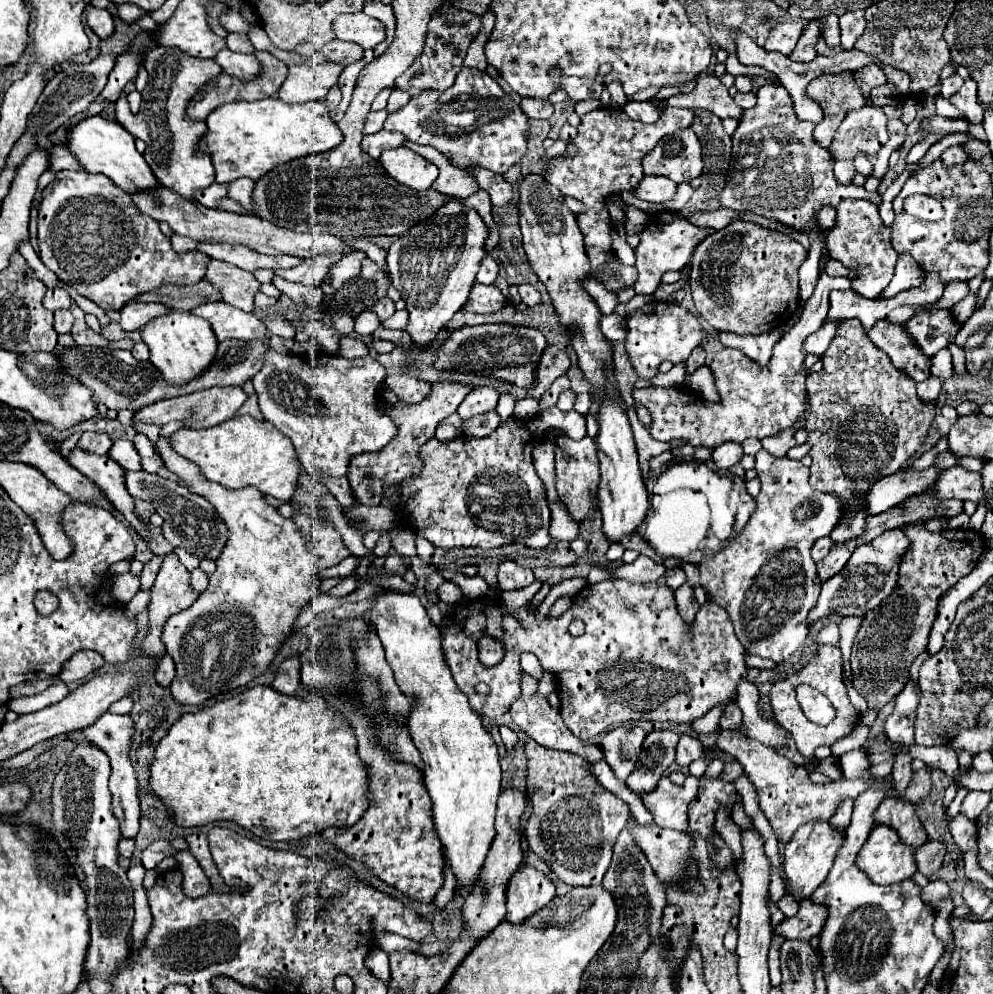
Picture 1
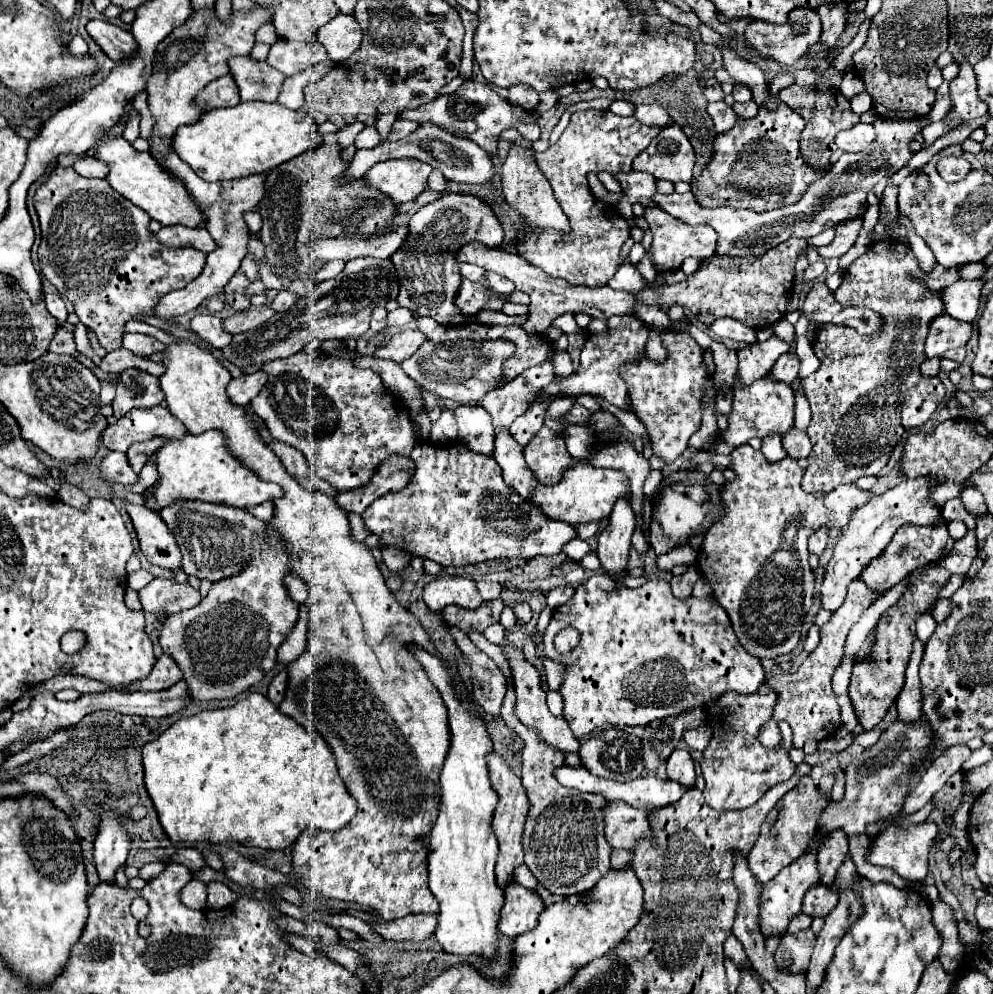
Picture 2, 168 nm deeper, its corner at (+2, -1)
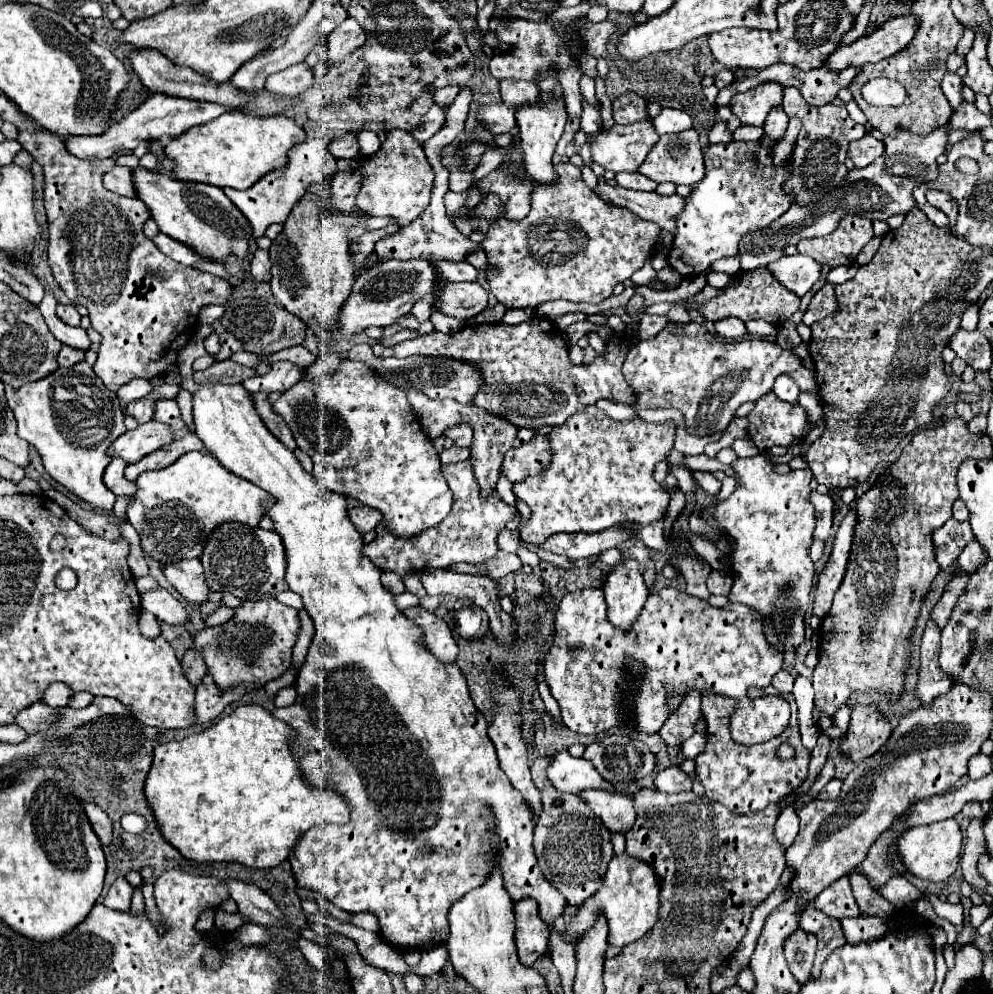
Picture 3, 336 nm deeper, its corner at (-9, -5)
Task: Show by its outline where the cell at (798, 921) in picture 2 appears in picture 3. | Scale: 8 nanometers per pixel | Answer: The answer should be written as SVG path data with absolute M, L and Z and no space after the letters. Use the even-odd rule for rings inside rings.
M813 905L807 907L807 911L801 913L801 921L799 927L803 931L811 931L819 937L819 947L817 947L817 957L815 957L815 965L813 965L813 973L811 977L817 977L821 971L821 965L825 963L825 959L837 949L843 947L845 935L841 929L841 923L837 919L831 919L827 915L823 915L823 911L817 911Z

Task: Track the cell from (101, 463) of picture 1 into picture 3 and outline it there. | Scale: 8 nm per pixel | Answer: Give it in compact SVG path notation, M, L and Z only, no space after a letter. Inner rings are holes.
M199 559L179 561L179 563L173 563L173 565L167 565L167 567L163 567L163 573L165 573L167 581L189 603L203 605L203 603L209 601L211 589L207 587L207 581L205 581L205 575L203 575L203 567L201 567Z

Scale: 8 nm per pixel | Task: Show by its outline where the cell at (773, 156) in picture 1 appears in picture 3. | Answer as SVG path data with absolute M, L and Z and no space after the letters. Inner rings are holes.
M763 137L751 143L731 141L727 145L707 147L705 177L701 183L695 183L691 195L685 199L685 209L677 217L675 247L669 255L669 265L683 277L691 273L695 277L713 261L737 255L743 235L769 227L791 207L793 197L781 189L791 175L791 165L787 163L785 169L773 167L775 145L777 143Z

